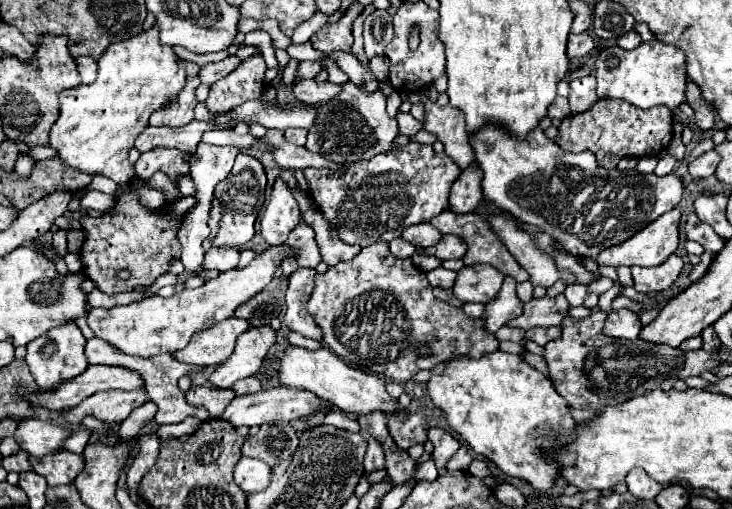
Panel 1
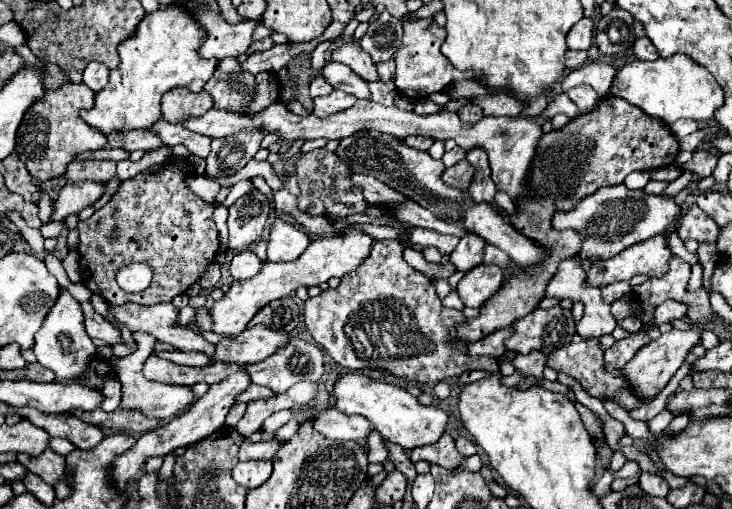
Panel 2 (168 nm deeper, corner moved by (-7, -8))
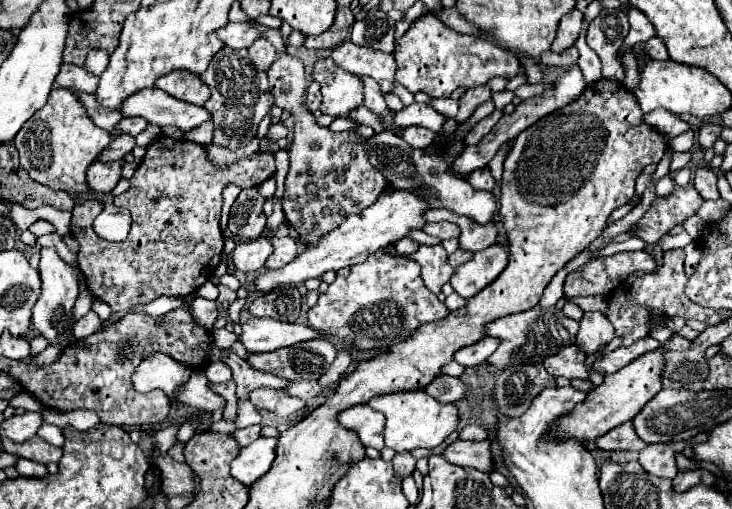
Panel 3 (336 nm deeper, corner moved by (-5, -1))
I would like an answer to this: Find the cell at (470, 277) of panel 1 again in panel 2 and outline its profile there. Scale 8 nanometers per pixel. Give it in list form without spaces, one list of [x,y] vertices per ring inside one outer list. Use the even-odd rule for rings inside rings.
[[[478,264],[458,282],[458,296],[464,306],[480,308],[490,296],[494,296],[504,280],[504,272],[492,264]]]

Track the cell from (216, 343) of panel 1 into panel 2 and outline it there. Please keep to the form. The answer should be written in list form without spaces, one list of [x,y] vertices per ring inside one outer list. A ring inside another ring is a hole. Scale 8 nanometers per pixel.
[[[264,324],[246,328],[234,340],[222,340],[216,346],[218,362],[236,362],[236,364],[254,364],[272,356],[276,350],[288,344],[290,336],[284,332],[274,332]]]

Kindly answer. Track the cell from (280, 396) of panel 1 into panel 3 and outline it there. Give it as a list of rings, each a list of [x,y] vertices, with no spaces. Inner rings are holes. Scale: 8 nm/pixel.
[[[354,405],[338,413],[338,423],[346,429],[354,429],[358,433],[364,447],[374,447],[378,451],[384,449],[382,429],[384,429],[384,415],[370,409],[368,405]]]

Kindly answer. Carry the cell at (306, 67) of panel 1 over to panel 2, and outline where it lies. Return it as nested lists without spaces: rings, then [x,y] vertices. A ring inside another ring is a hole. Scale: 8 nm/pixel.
[[[330,62],[324,66],[322,76],[334,86],[334,88],[342,88],[344,92],[356,96],[356,98],[366,98],[370,100],[370,90],[366,80],[362,80],[360,76],[356,76],[356,72],[352,72],[346,64],[338,64],[338,62]]]

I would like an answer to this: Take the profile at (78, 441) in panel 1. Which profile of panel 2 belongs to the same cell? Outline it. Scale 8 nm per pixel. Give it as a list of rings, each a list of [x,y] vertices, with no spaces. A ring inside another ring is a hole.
[[[50,438],[50,448],[52,448],[56,454],[66,456],[66,454],[70,454],[76,446],[74,446],[70,440],[66,440],[66,438]]]

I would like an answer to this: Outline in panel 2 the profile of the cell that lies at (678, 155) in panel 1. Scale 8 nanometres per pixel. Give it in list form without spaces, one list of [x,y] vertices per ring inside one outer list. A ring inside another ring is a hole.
[[[696,150],[694,152],[694,158],[688,162],[688,170],[692,170],[694,174],[698,174],[700,178],[706,178],[714,172],[716,168],[716,156],[708,154],[706,150]]]

